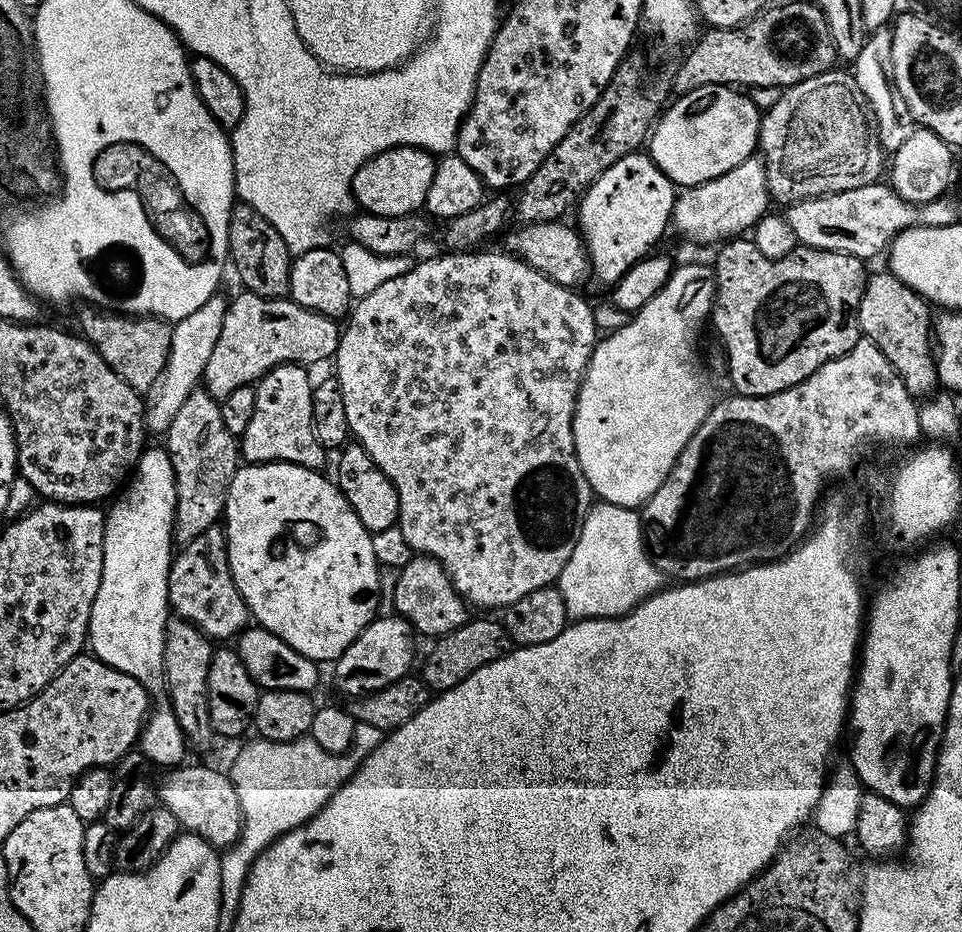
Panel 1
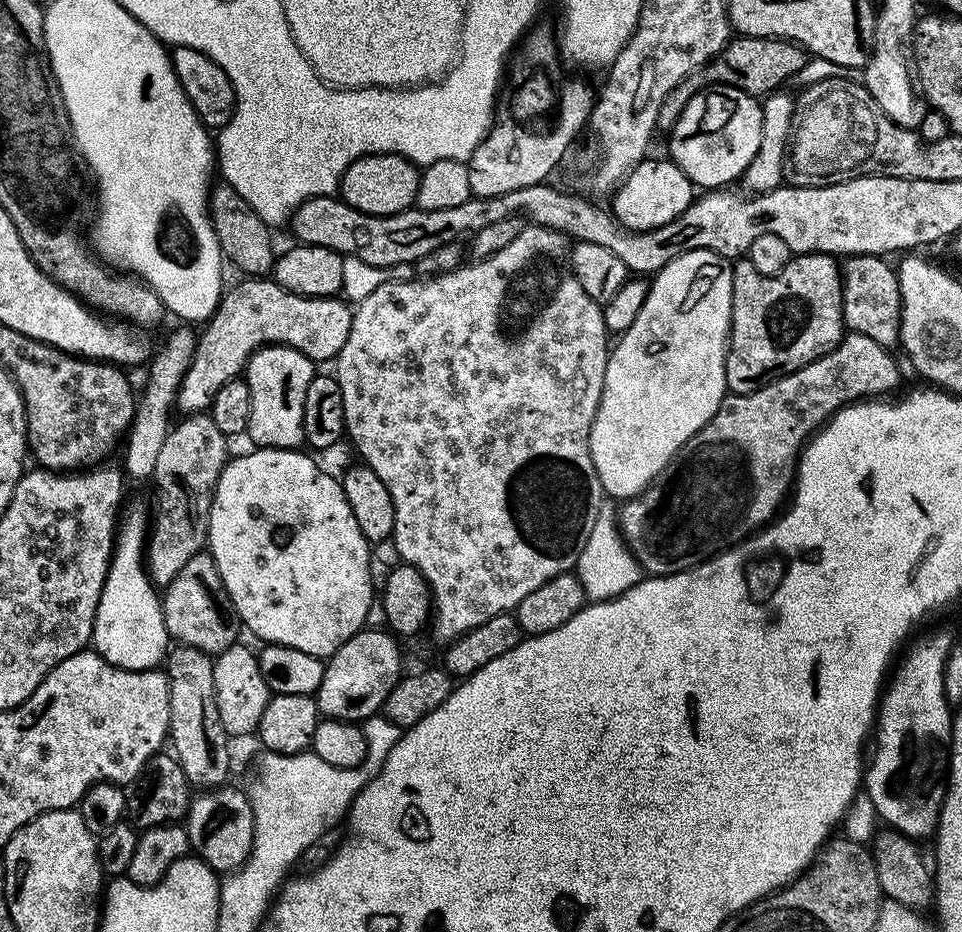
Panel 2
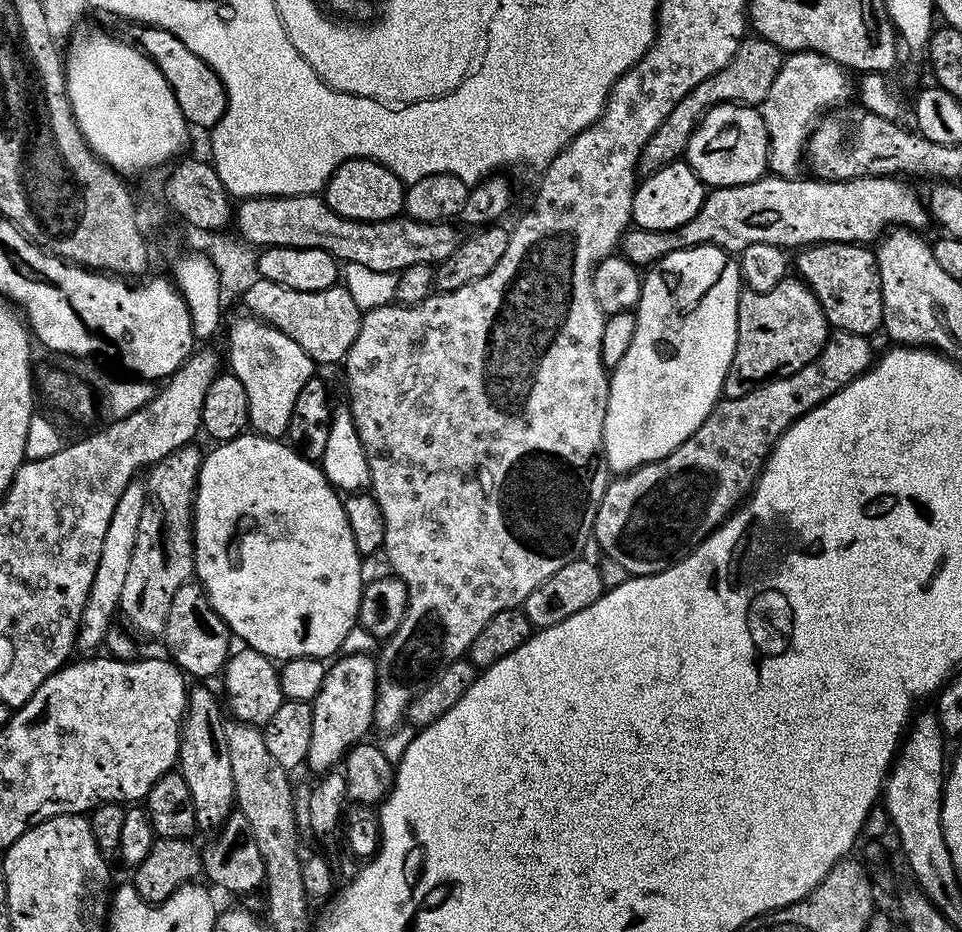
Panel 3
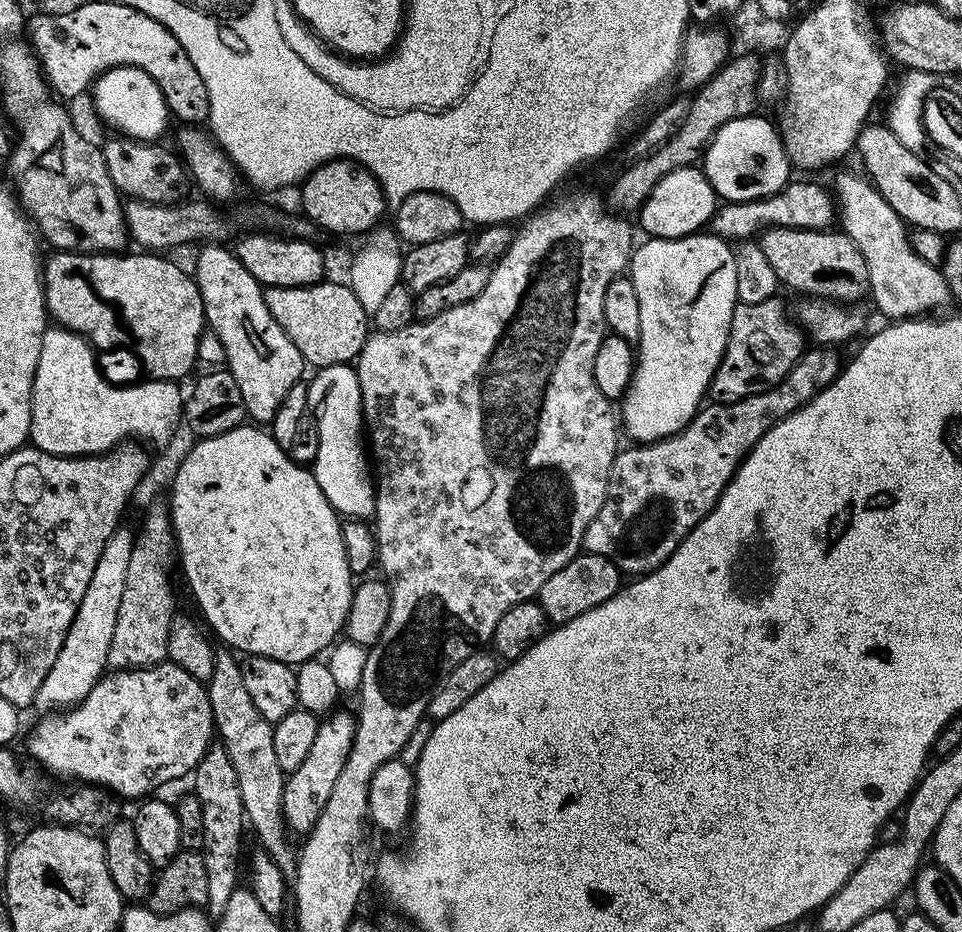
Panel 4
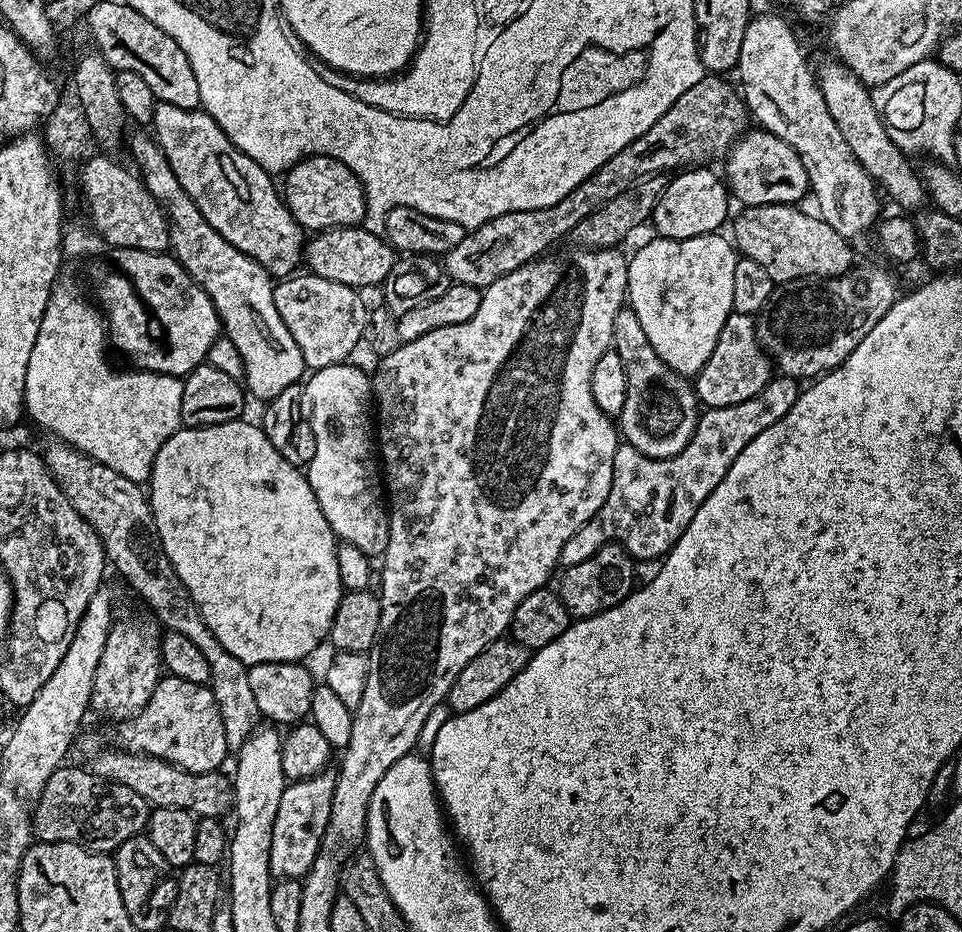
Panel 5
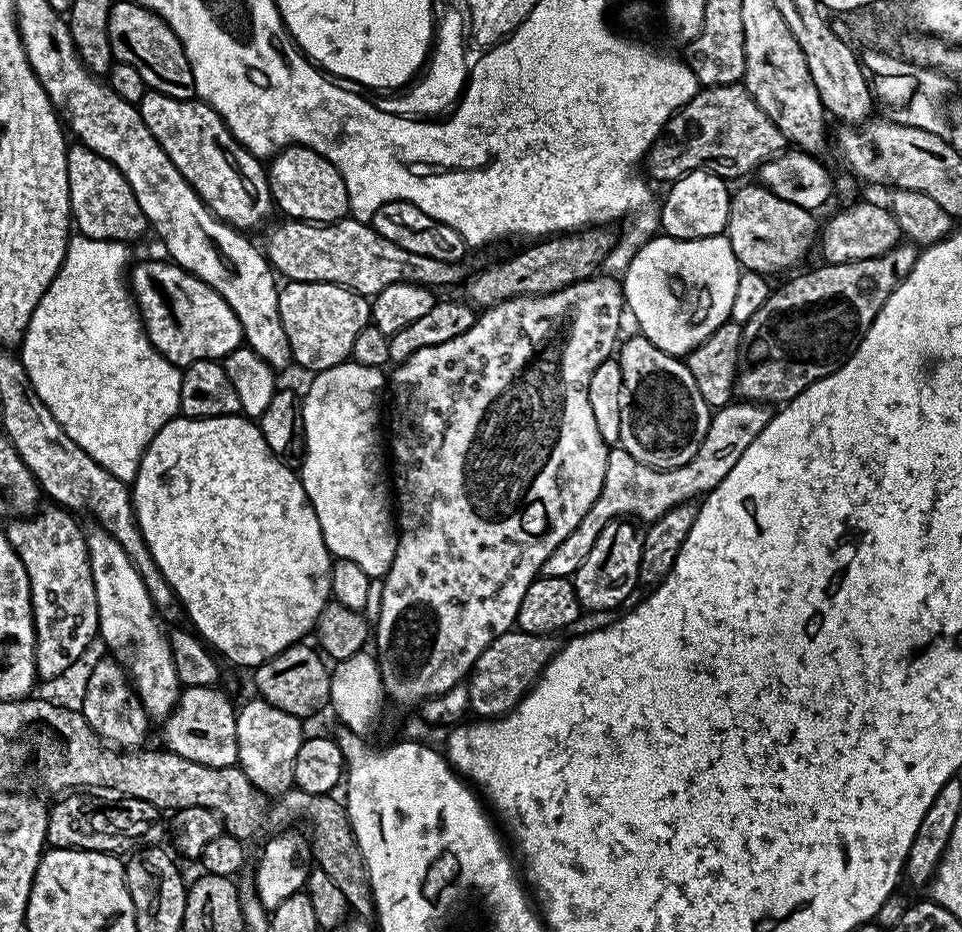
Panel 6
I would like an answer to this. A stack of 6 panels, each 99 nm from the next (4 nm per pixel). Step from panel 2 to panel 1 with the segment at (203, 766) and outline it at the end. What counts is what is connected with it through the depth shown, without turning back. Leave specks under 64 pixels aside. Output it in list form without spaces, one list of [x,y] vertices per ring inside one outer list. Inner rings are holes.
[[[169,619],[164,625],[164,682],[178,726],[185,741],[196,748],[208,748],[214,741],[208,706],[208,675],[214,644],[188,620]]]

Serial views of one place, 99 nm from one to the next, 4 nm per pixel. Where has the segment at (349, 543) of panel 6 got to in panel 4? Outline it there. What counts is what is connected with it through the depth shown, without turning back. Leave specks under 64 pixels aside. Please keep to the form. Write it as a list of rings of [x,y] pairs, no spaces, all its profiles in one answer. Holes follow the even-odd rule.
[[[335,364],[319,369],[315,375],[307,385],[309,409],[320,407],[320,417],[316,420],[316,481],[337,514],[367,521],[376,515],[376,486],[362,439],[366,425],[358,374],[352,364]]]

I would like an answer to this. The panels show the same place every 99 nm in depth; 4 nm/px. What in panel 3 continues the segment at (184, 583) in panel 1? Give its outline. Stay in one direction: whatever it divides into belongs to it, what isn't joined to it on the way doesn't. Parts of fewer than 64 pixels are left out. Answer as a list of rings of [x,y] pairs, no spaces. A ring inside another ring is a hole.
[[[189,582],[174,594],[170,615],[166,617],[166,630],[162,643],[168,647],[167,655],[181,672],[192,676],[216,676],[224,671],[224,663],[234,648],[234,637],[228,623],[214,610],[210,598],[199,583]]]

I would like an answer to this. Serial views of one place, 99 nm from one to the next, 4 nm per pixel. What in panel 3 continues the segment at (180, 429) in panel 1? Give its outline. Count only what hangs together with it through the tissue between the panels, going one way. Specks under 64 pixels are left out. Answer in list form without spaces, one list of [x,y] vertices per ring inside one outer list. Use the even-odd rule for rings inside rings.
[[[195,443],[184,444],[147,469],[148,497],[142,510],[142,518],[138,522],[138,539],[134,541],[134,554],[130,557],[130,570],[126,573],[126,583],[122,586],[119,607],[122,616],[124,612],[125,618],[128,619],[127,627],[133,633],[163,637],[174,594],[178,594],[180,587],[193,579],[196,570],[196,544],[192,540],[192,508],[196,505],[196,483],[202,459],[202,452],[196,447]]]

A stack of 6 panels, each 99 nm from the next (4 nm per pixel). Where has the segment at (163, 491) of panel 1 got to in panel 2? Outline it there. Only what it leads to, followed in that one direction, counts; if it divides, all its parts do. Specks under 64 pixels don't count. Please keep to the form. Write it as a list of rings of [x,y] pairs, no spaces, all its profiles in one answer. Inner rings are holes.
[[[136,504],[123,513],[112,549],[112,562],[92,627],[91,643],[103,660],[126,670],[144,672],[165,659],[170,637],[164,625],[164,605],[148,577],[146,541],[150,531],[150,512]]]

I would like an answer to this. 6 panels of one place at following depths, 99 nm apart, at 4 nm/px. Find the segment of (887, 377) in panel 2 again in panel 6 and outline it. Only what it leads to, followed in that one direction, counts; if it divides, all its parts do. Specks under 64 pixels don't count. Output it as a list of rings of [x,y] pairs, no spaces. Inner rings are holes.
[[[733,402],[715,409],[698,454],[694,454],[694,458],[690,458],[686,466],[677,468],[651,468],[634,459],[625,448],[613,447],[606,458],[606,478],[594,506],[586,510],[586,518],[582,518],[582,522],[578,522],[578,526],[574,526],[574,530],[566,534],[566,539],[558,542],[558,550],[554,550],[550,558],[546,558],[540,575],[554,578],[573,576],[578,566],[586,562],[586,554],[594,550],[598,534],[602,534],[602,530],[612,520],[631,518],[636,522],[651,522],[662,518],[662,514],[666,514],[674,506],[695,501],[713,492],[718,482],[722,482],[722,478],[726,478],[726,474],[734,470],[734,462],[742,458],[746,446],[750,446],[750,442],[754,442],[754,438],[758,438],[758,434],[766,430],[773,415],[773,409],[769,405],[755,402]]]

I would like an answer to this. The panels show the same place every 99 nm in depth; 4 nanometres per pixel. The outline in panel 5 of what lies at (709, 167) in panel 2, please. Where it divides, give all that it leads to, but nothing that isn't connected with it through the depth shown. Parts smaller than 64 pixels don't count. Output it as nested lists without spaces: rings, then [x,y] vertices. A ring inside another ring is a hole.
[[[763,130],[745,131],[732,146],[726,157],[728,176],[726,184],[731,195],[741,201],[741,205],[750,204],[794,204],[799,205],[803,196],[809,195],[806,166],[802,166],[802,158],[794,154],[782,138]]]

